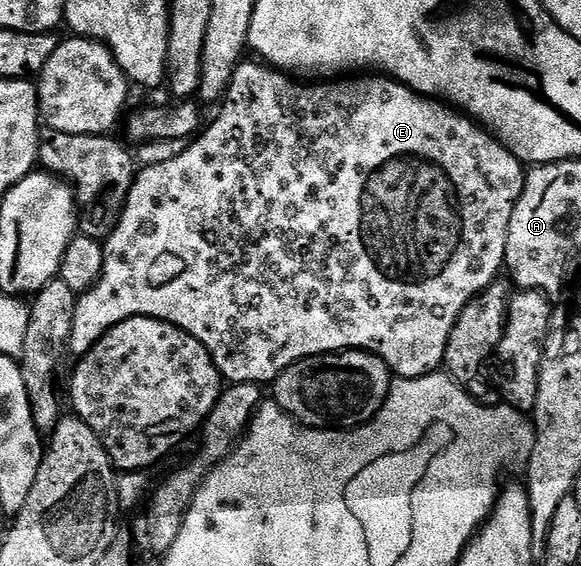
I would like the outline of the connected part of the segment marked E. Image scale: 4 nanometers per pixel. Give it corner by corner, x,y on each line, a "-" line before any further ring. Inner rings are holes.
242,62
236,67
236,72
232,75
232,81
227,93
219,105
221,108
220,113
216,116
216,121
210,126
208,124
188,144
193,143
185,152
180,152
177,156
162,161
161,164
152,164
149,168
141,167
137,171
136,181
130,186
130,194
124,204
124,213
120,216
118,226
110,233
108,239
103,241
104,265
102,266
102,274
94,287
77,299
76,309
74,310
74,330
70,332
70,342
68,344
69,353
76,358
85,356
114,326
118,326
135,316
152,316
155,320
165,320
168,324
178,326
182,331
187,332
189,336
198,338
198,342
202,342
202,346
206,346
206,350
212,355
212,361
216,363
217,370
220,371
221,377
228,384
250,382
251,384
268,386
276,381
289,366
297,364
299,360
308,360
311,356
326,356
334,352
351,352
353,350
373,352
376,356
381,356
388,363
393,373
402,380
413,380
419,376
433,375
443,365
446,342
450,338
462,310
480,292
485,292
501,275
502,269
505,267
504,255
506,254
508,227
510,226
510,218
516,209
518,198
524,189
525,165
521,164
520,159
509,148
504,147
491,132
485,130
477,121
469,118
465,113
435,98
419,96
411,88
407,88
405,84
399,84
396,80
385,78
383,75
364,74
361,75
364,76
361,80
340,78
335,82
301,82
299,79
293,78
289,73
282,72
279,68
271,67
263,62
248,63

